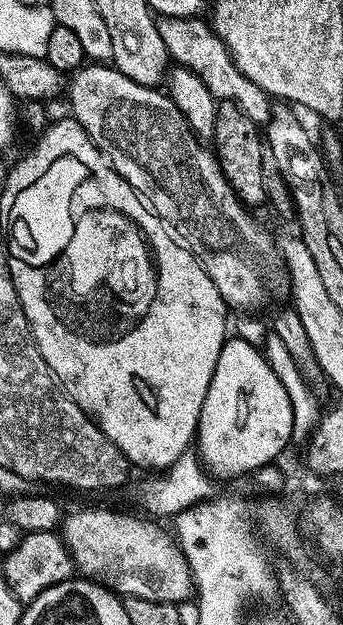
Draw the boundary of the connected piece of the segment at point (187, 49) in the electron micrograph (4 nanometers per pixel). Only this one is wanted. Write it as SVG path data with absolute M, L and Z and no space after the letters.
M163 19L158 22L161 35L171 53L172 62L176 66L193 71L201 83L214 95L216 102L233 101L253 119L260 127L265 127L271 122L273 116L273 98L266 93L257 83L253 83L237 67L237 63L227 50L226 43L215 34L214 28L207 25L203 19Z

